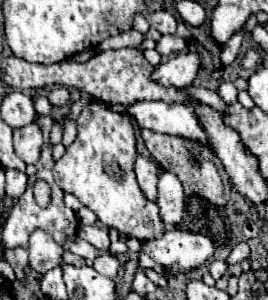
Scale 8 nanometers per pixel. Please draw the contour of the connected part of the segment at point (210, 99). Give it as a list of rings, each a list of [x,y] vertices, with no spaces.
[[[187,85],[183,91],[185,91],[187,95],[191,95],[191,97],[195,97],[197,101],[211,105],[213,109],[225,111],[225,101],[223,101],[215,91],[209,91],[209,89],[203,89],[203,87],[195,87],[195,85]]]

